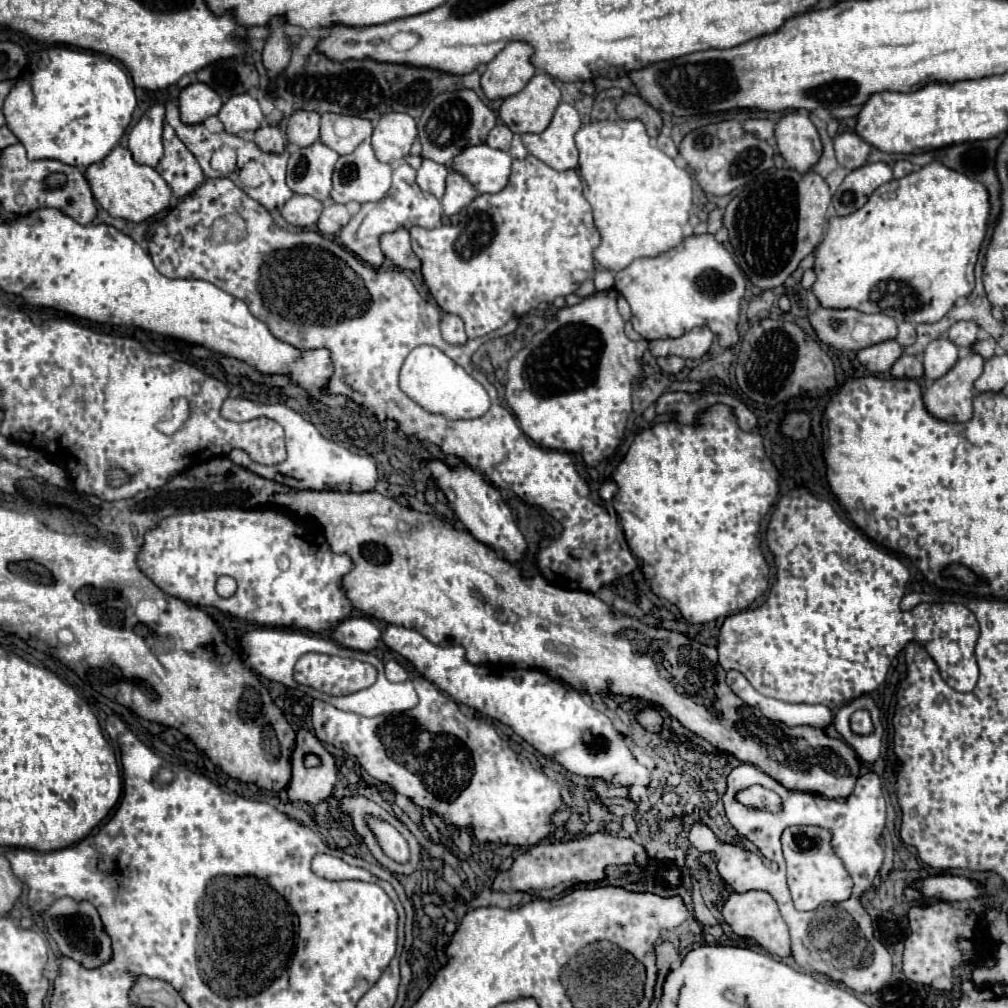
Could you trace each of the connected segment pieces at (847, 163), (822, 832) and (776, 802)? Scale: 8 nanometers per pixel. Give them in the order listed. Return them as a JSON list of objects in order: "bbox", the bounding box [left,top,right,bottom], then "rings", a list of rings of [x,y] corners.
[{"bbox":[834,131,870,169],"rings":[[[844,131],[834,137],[834,151],[836,159],[846,169],[858,169],[866,163],[866,157],[870,153],[870,145],[858,137],[854,131]]]},{"bbox":[782,825,852,911],"rings":[[[794,825],[782,833],[782,849],[788,865],[788,889],[796,909],[812,911],[824,901],[838,903],[850,897],[852,877],[832,849],[832,833],[828,833],[828,829],[816,825]]]},{"bbox":[736,785,782,813],"rings":[[[762,785],[742,789],[740,793],[736,793],[736,801],[748,805],[748,809],[772,809],[772,813],[776,813],[776,809],[782,809],[780,797],[774,791],[764,789]]]}]

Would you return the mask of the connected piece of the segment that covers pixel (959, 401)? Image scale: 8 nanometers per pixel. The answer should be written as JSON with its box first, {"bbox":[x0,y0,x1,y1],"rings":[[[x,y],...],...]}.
{"bbox":[924,351,984,423],"rings":[[[970,351],[958,359],[956,365],[940,379],[936,379],[924,393],[926,409],[944,421],[964,423],[972,417],[974,381],[984,371],[984,359],[980,353]]]}

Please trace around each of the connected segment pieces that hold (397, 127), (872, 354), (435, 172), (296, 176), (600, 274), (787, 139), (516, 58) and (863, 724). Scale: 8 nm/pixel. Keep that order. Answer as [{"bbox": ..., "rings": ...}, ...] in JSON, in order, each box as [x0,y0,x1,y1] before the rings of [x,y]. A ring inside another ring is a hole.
[{"bbox":[372,113,416,163],"rings":[[[386,113],[372,133],[372,147],[376,151],[376,157],[384,163],[404,159],[416,135],[416,121],[412,117],[406,113]]]},{"bbox":[858,341,904,373],"rings":[[[882,341],[858,351],[858,361],[870,373],[886,373],[900,359],[902,353],[904,353],[904,347],[898,341]]]},{"bbox":[416,159,448,199],"rings":[[[424,159],[418,173],[416,173],[416,183],[420,185],[420,189],[424,189],[440,199],[444,195],[446,175],[448,175],[448,169],[444,165],[434,163],[432,159]]]},{"bbox":[288,141,340,201],"rings":[[[316,141],[310,147],[298,149],[288,161],[288,187],[294,193],[312,195],[324,201],[332,189],[332,173],[340,155]]]},{"bbox":[594,269,614,289],"rings":[[[600,269],[594,275],[594,283],[596,283],[596,289],[610,289],[614,285],[614,273],[608,269]]]},{"bbox":[776,113,822,173],"rings":[[[788,113],[776,123],[778,151],[798,173],[808,173],[822,157],[820,135],[810,117]]]},{"bbox":[482,43,534,99],"rings":[[[508,43],[486,67],[482,75],[482,91],[488,99],[506,99],[516,95],[534,77],[534,49],[530,43]]]},{"bbox":[850,709,874,735],"rings":[[[858,709],[852,717],[850,717],[850,727],[856,735],[868,735],[872,733],[874,725],[872,725],[872,719],[870,719],[870,713],[866,709]]]}]

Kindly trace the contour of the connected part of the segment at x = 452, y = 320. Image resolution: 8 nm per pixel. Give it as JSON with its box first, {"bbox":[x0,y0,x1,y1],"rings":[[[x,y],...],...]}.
{"bbox":[442,313,468,345],"rings":[[[446,313],[442,317],[442,339],[450,345],[464,345],[468,339],[466,339],[466,331],[464,331],[464,321],[458,317],[458,315],[450,315]]]}

